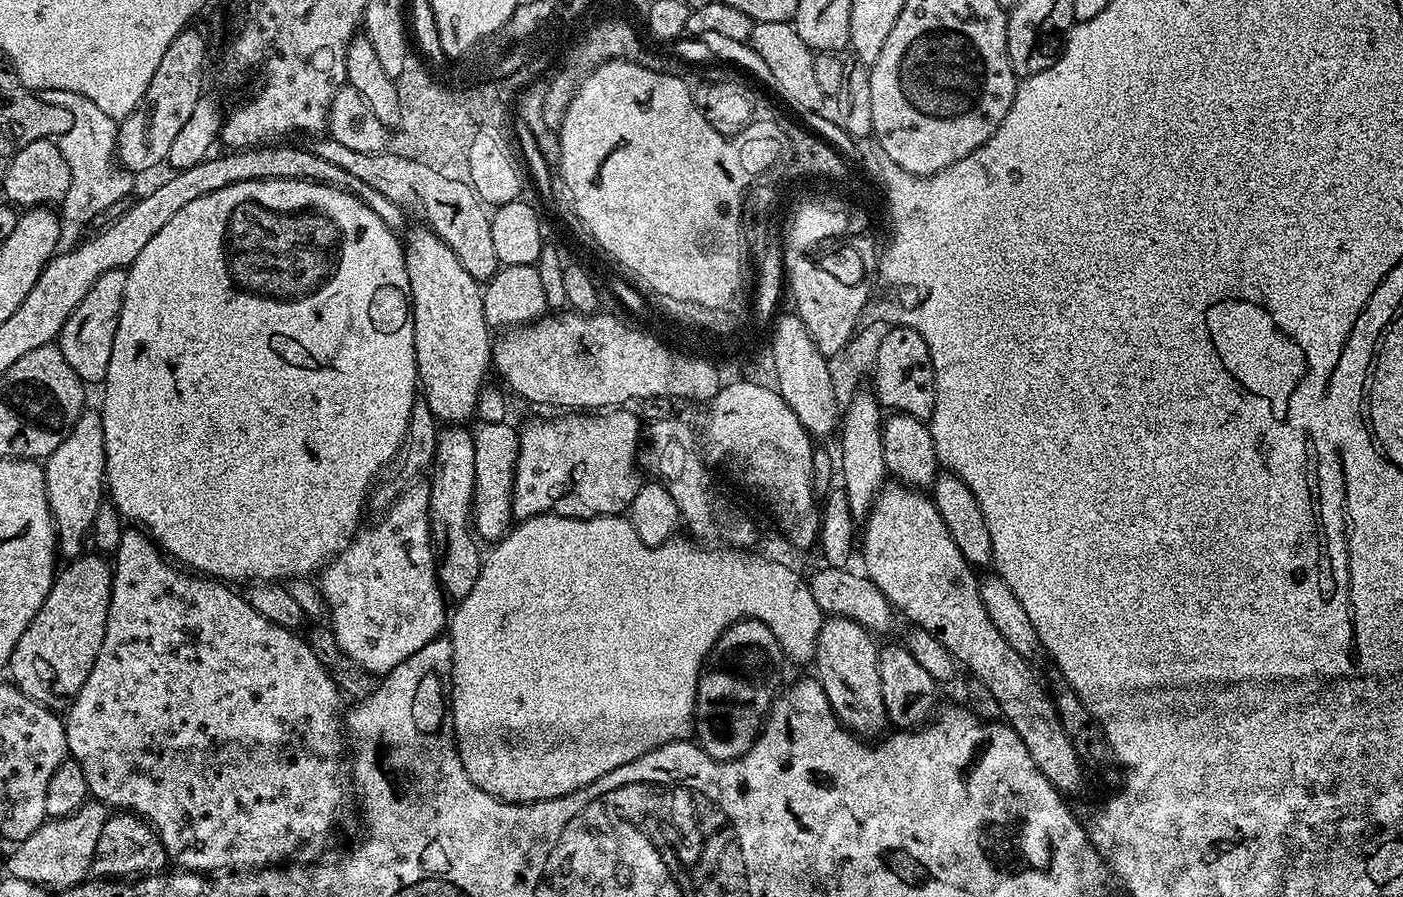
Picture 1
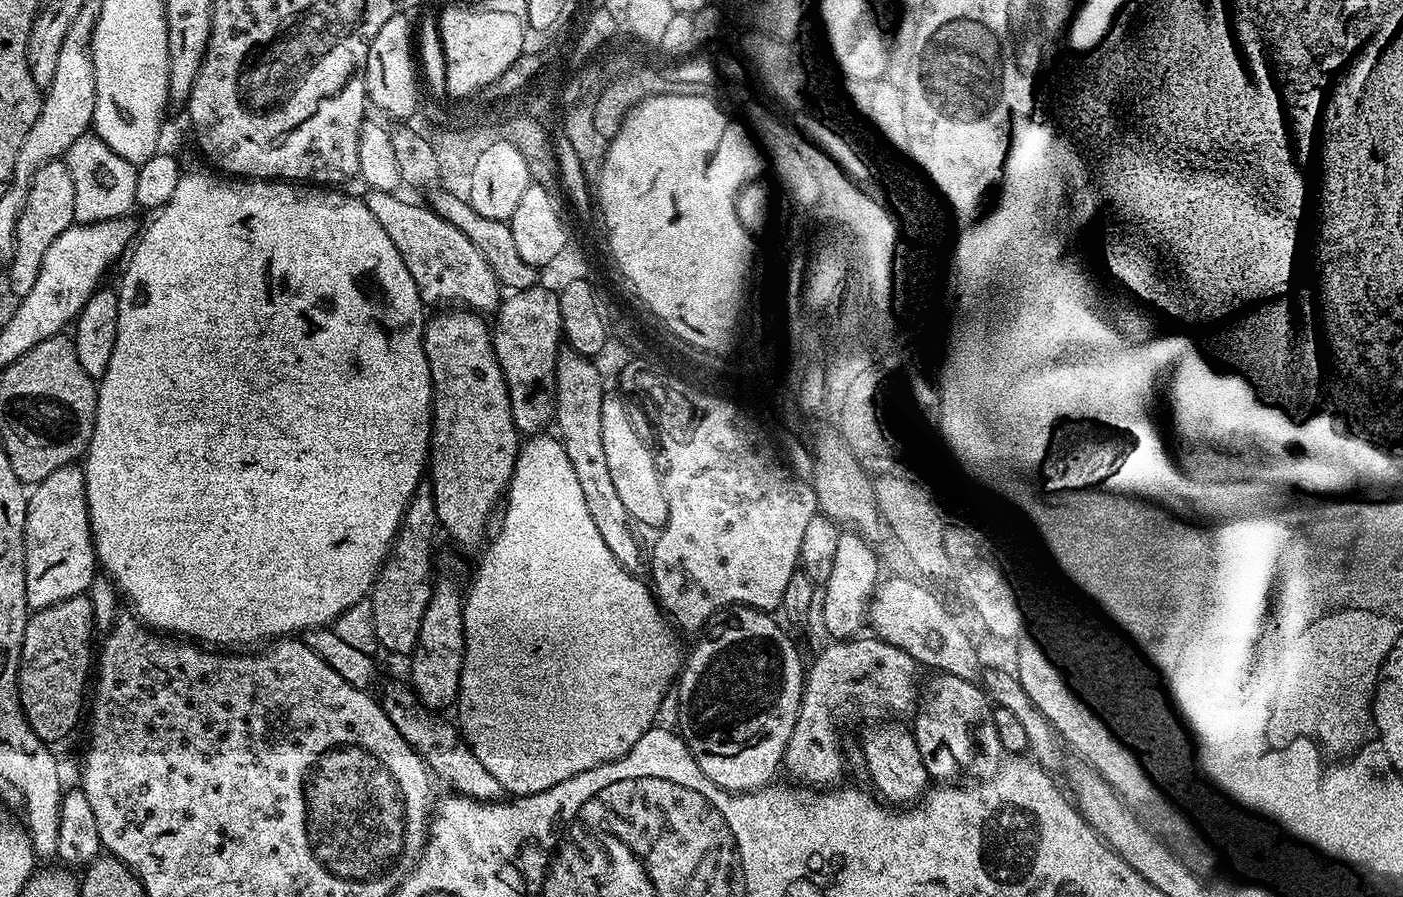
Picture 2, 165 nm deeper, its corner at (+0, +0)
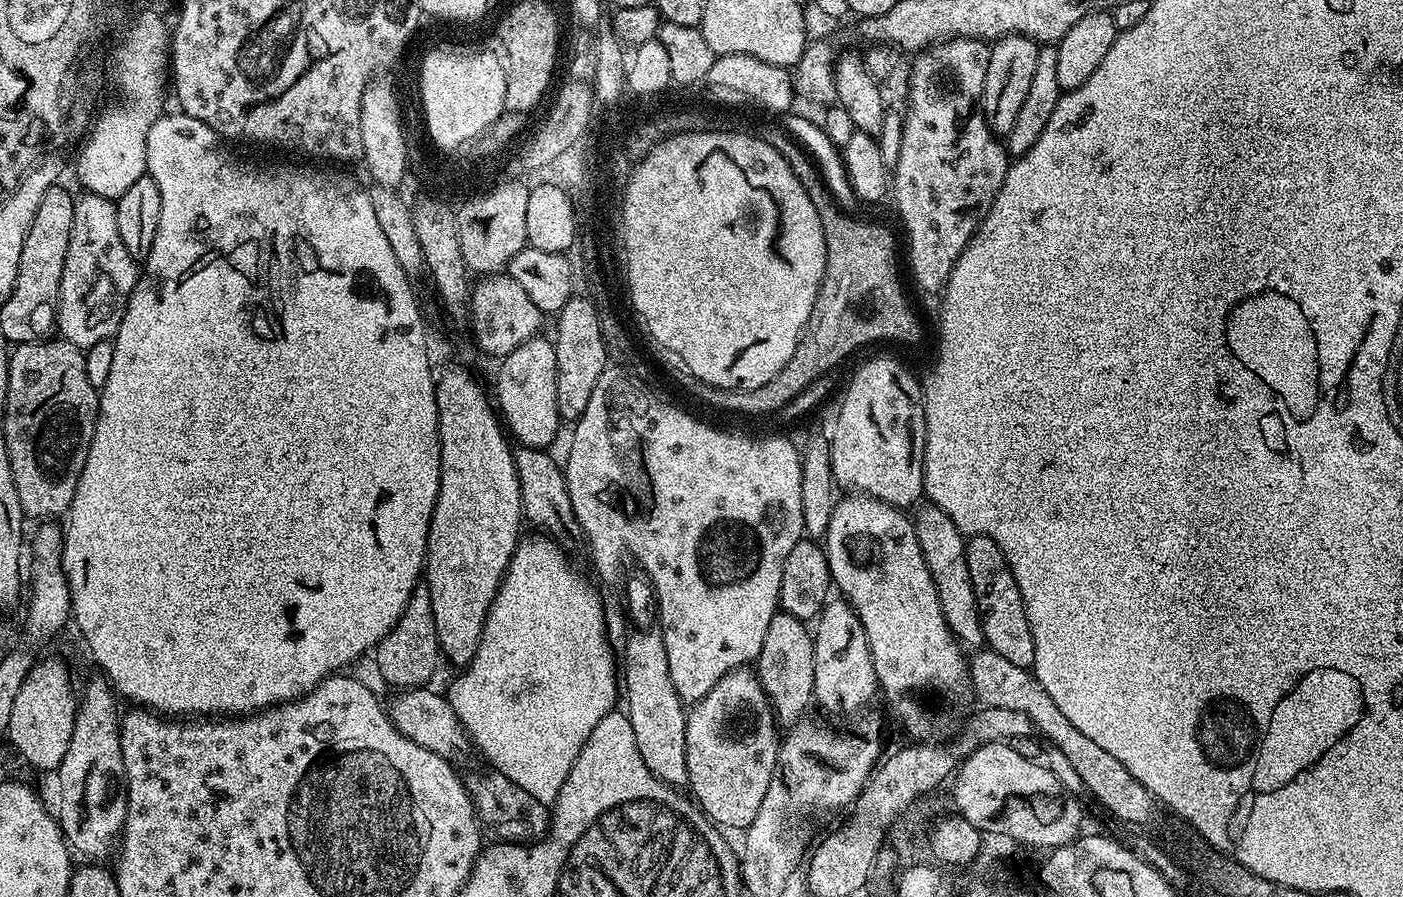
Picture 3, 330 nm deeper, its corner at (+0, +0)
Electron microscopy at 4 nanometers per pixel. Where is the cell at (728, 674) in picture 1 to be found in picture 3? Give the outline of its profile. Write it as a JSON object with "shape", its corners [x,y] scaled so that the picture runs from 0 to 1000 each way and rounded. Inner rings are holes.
{"shape":[[[533,742],[518,749],[506,769],[506,774],[495,781],[490,790],[489,797],[489,854],[490,874],[493,878],[493,886],[495,895],[512,922],[517,925],[522,923],[527,928],[532,924],[540,907],[540,899],[543,899],[543,890],[546,890],[546,881],[552,872],[556,836],[556,825],[550,813],[549,789],[540,750]]]}

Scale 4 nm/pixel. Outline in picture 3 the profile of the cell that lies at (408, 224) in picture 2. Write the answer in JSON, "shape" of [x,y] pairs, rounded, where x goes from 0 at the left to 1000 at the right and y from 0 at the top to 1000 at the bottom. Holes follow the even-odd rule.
{"shape":[[[348,305],[339,313],[336,323],[336,342],[335,344],[335,362],[339,384],[348,397],[359,399],[363,397],[372,381],[386,369],[385,360],[389,357],[388,349],[378,337],[375,323],[366,314],[361,305]]]}

